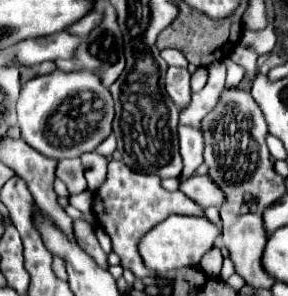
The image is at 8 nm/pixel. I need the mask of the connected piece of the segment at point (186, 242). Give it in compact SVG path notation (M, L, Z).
M171 215L167 217L163 223L159 223L157 227L153 227L139 243L139 253L143 257L143 261L163 273L163 271L171 271L177 267L191 267L191 265L199 265L201 257L211 251L217 243L221 235L221 227L213 225L207 217L193 217L193 215Z

